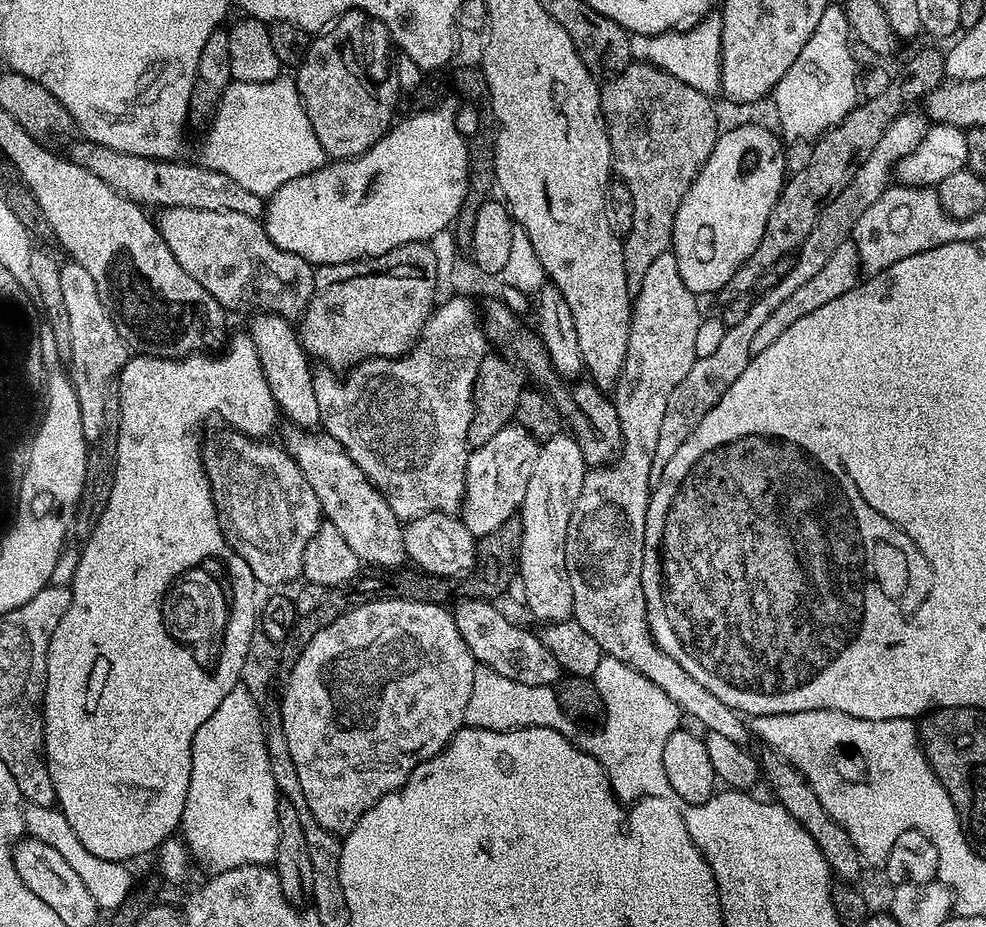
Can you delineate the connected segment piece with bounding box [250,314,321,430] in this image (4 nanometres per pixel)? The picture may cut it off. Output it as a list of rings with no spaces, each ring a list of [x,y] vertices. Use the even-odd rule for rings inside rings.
[[[271,314],[253,315],[250,335],[258,356],[266,382],[276,399],[276,406],[283,413],[292,415],[291,423],[295,427],[312,430],[321,423],[318,410],[318,398],[314,398],[313,363],[300,342],[299,331],[282,316]],[[312,363],[312,365],[310,364]]]

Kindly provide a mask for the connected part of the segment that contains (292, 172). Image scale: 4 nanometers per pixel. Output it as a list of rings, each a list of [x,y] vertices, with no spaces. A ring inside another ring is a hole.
[[[288,74],[268,84],[229,84],[207,128],[204,167],[234,178],[246,190],[265,198],[294,178],[310,174],[326,163],[322,142],[318,142],[314,126],[310,126],[295,79]]]

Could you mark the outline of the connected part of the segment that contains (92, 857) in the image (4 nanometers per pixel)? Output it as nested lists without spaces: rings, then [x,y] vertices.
[[[30,803],[24,805],[24,831],[31,839],[38,842],[46,842],[46,846],[51,846],[53,850],[58,850],[62,858],[66,858],[66,863],[82,878],[82,886],[90,890],[90,895],[101,910],[115,910],[126,902],[126,898],[132,892],[134,879],[127,872],[125,865],[118,860],[107,860],[98,858],[98,854],[90,854],[82,842],[70,830],[70,822],[66,822],[66,814],[62,814],[56,806],[34,806]]]

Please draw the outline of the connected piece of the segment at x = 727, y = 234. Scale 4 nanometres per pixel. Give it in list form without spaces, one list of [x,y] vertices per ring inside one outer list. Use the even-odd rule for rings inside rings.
[[[740,124],[729,132],[721,131],[714,150],[710,150],[710,158],[706,158],[698,178],[694,178],[690,190],[686,190],[674,218],[670,251],[676,255],[678,274],[682,274],[682,282],[686,282],[691,292],[715,294],[720,287],[726,286],[761,241],[767,219],[786,181],[784,148],[780,145],[781,137],[775,134],[760,124]]]

